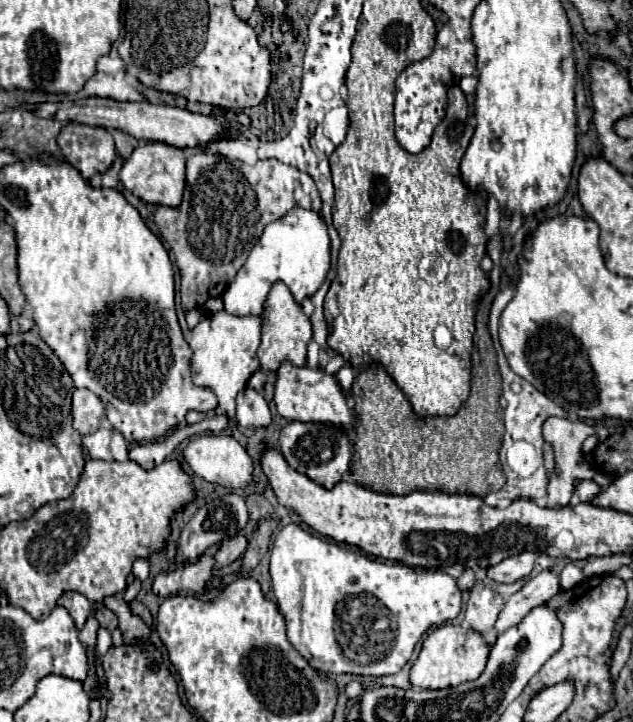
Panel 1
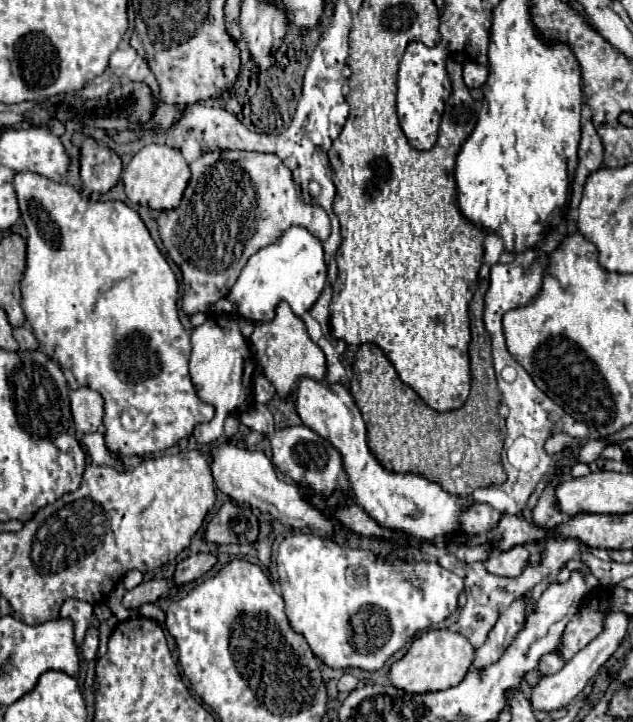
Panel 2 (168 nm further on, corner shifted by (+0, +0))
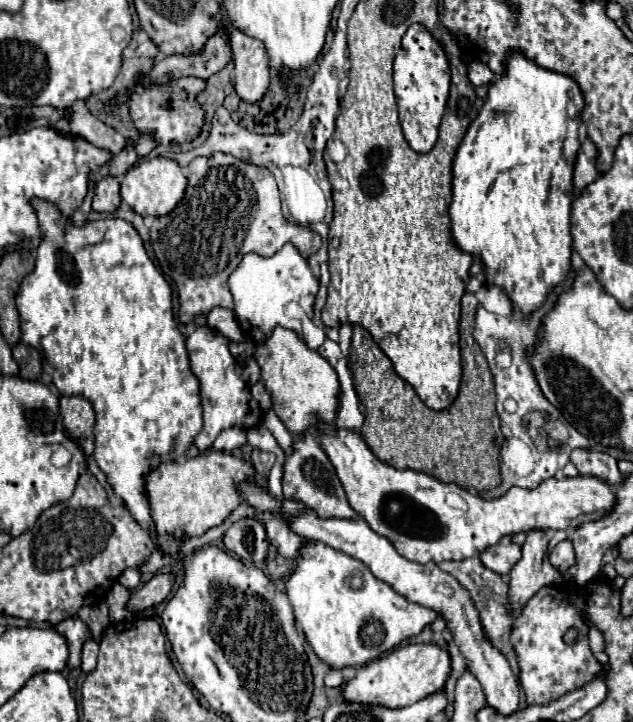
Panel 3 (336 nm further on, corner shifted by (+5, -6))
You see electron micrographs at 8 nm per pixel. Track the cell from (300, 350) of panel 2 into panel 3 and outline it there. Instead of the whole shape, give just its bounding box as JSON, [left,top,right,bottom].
[254,327,338,435]

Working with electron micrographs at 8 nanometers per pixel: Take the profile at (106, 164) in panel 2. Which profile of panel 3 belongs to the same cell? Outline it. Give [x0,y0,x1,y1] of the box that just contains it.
[92,175,120,213]

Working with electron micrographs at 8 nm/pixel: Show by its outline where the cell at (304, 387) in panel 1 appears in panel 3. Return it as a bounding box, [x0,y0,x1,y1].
[316,421,616,563]

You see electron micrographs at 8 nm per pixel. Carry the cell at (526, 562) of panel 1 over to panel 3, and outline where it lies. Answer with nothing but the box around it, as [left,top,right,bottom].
[480,539,522,575]

